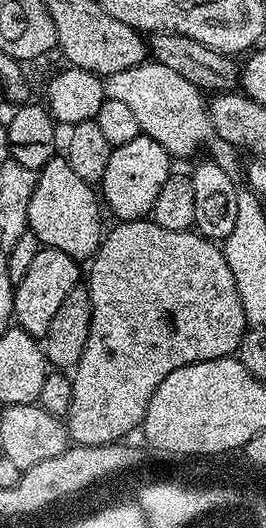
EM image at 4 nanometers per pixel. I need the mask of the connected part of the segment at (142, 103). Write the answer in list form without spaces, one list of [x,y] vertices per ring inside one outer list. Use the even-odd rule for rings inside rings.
[[[148,58],[137,66],[129,66],[129,70],[117,70],[117,74],[106,76],[103,94],[106,99],[116,100],[130,108],[137,118],[140,133],[153,138],[153,142],[161,142],[172,158],[191,156],[202,148],[208,148],[210,159],[223,168],[234,169],[237,149],[215,132],[204,93],[193,82],[181,78],[177,70],[169,70],[169,66],[161,66]]]

